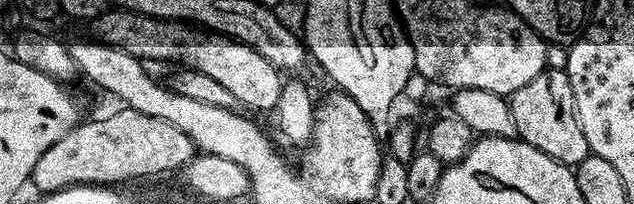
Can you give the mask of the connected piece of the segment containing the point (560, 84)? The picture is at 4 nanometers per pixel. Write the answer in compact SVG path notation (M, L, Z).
M549 66L534 81L522 85L513 95L507 96L510 113L514 113L514 125L519 138L534 145L546 157L565 163L567 167L576 168L590 154L586 145L586 136L582 134L582 125L578 125L574 89L570 85L567 70L559 71Z

